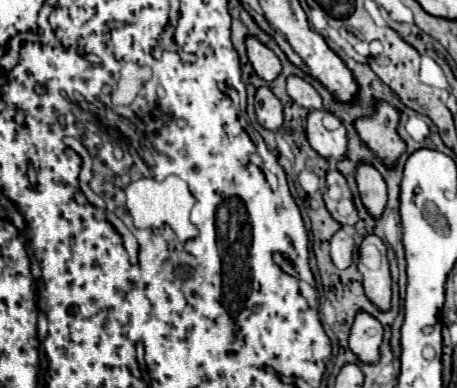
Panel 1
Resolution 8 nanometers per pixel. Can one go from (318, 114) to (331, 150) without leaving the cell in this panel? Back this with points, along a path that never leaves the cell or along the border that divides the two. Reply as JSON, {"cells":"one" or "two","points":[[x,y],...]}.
{"cells":"one","points":[[318,138]]}

